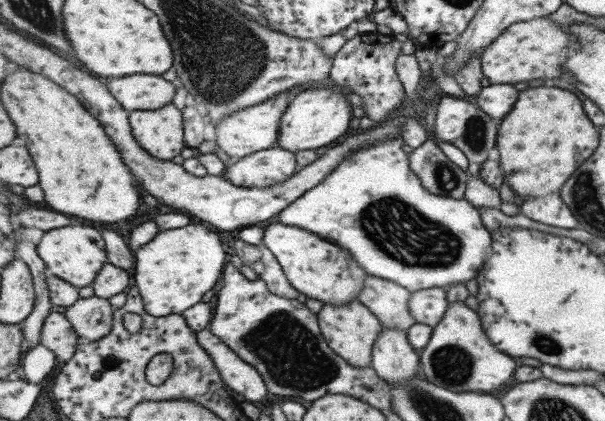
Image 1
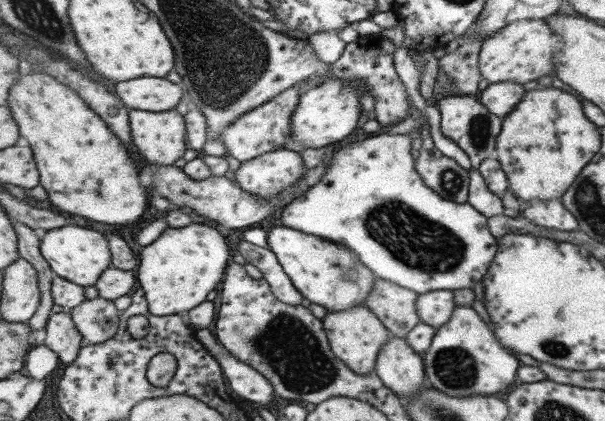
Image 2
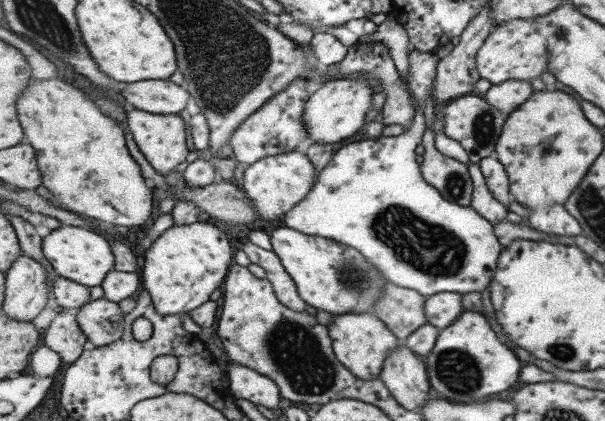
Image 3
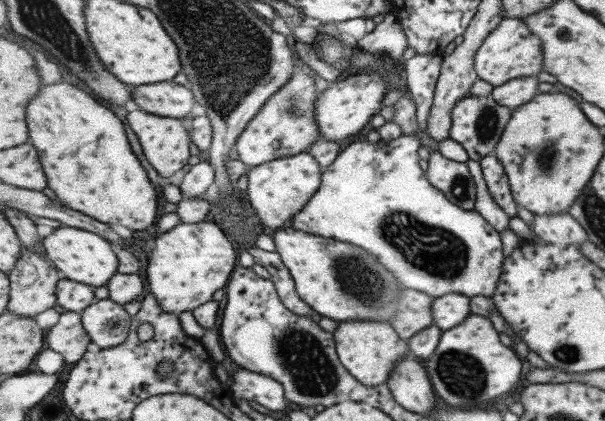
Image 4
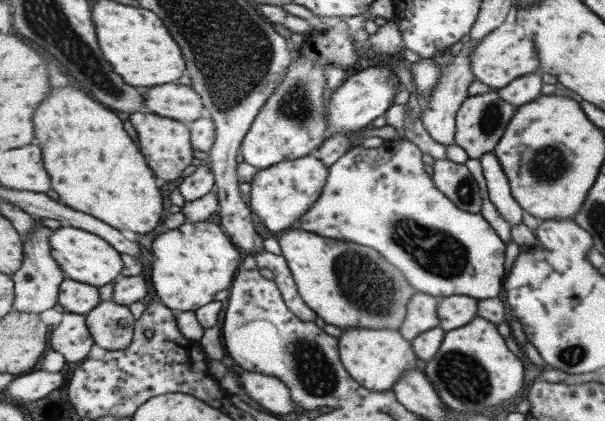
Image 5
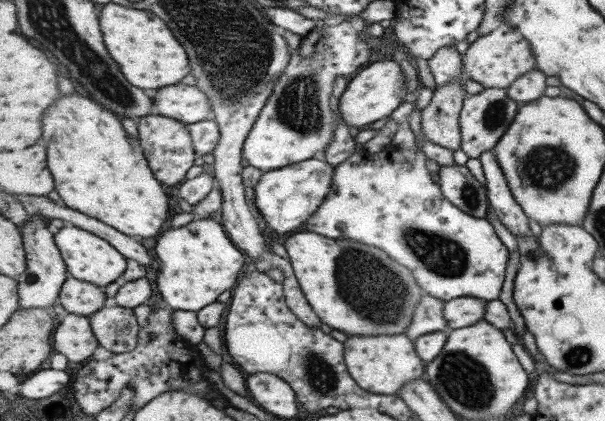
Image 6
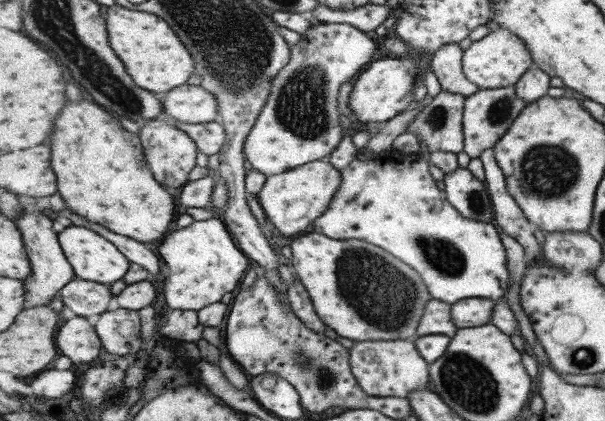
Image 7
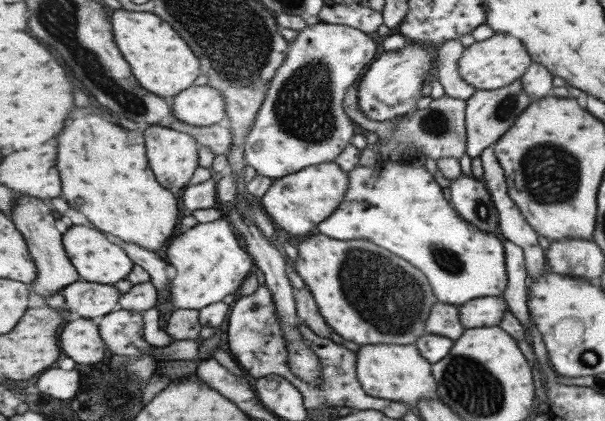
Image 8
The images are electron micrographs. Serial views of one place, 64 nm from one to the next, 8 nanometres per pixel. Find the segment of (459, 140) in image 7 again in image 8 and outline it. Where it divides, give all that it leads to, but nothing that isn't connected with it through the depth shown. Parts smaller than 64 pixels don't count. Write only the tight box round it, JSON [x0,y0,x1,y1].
[347,90,468,163]

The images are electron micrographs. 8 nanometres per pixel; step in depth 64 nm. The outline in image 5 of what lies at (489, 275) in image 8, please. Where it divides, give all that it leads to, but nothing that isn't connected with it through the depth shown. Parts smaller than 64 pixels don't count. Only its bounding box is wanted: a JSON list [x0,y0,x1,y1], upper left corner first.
[297,139,506,299]

